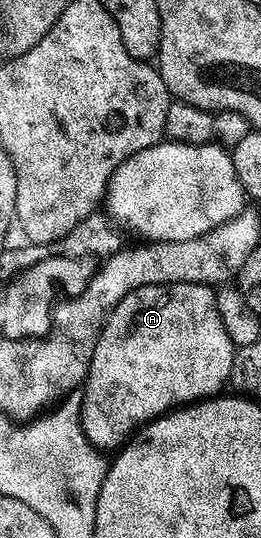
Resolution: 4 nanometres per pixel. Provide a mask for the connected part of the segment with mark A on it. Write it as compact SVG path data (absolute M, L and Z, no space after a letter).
M175 281L169 285L144 285L130 291L108 314L94 347L81 402L85 433L97 449L119 450L155 417L193 401L217 396L223 390L220 388L229 384L235 358L236 349L230 335L226 335L226 327L222 327L222 315L218 315L213 286Z

